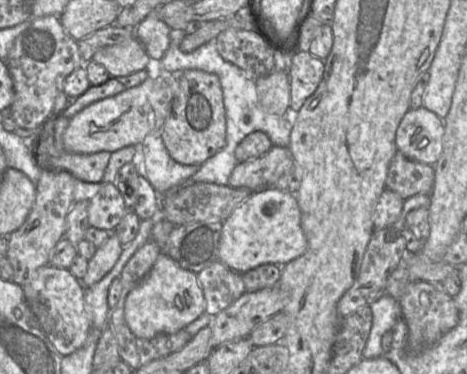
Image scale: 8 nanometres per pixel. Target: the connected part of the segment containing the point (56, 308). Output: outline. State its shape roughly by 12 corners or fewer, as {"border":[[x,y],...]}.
{"border":[[38,268],[27,304],[57,351],[90,329],[85,287],[68,269]]}

